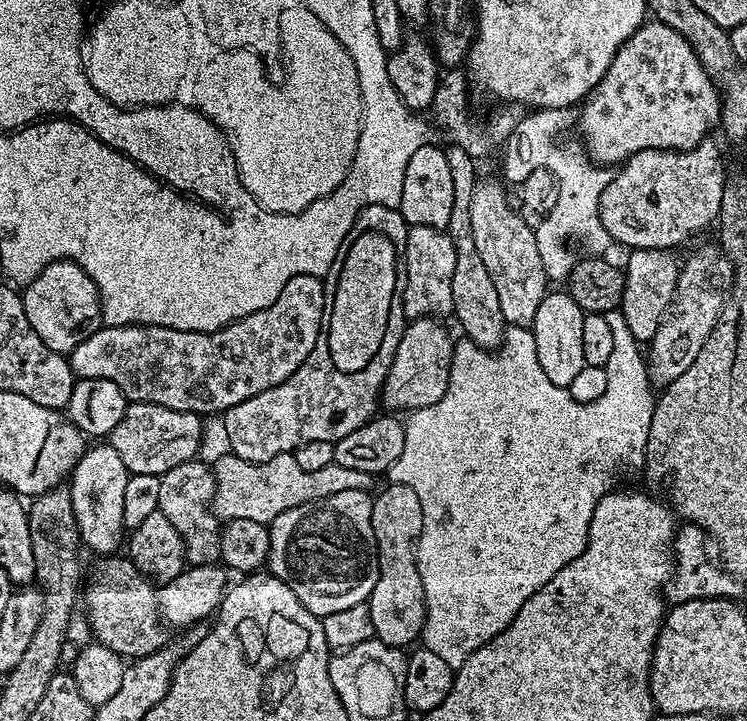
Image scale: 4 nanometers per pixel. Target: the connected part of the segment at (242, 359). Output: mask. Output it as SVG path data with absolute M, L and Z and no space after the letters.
M295 276L282 286L282 294L278 294L266 310L235 320L217 332L187 332L157 324L101 326L94 334L78 342L76 352L88 360L88 369L82 372L83 379L106 378L106 382L114 382L129 401L197 414L223 414L238 406L238 402L246 402L246 398L254 398L254 394L262 394L262 390L270 390L270 386L286 382L286 378L306 362L310 350L314 350L318 342L323 313L324 280L319 276Z

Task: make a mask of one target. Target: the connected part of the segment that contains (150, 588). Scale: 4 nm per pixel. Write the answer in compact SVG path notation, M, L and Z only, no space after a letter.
M124 554L107 557L104 568L92 572L92 581L87 581L82 592L82 604L88 607L88 624L92 627L95 643L114 650L121 658L140 660L154 654L169 643L169 625L160 619L158 588L134 566Z

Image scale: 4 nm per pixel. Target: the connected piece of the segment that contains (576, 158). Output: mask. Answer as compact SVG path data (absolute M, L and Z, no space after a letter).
M546 109L546 116L540 116L538 120L540 142L536 150L532 150L534 160L538 160L538 168L520 186L524 203L552 204L548 217L534 228L538 254L542 254L542 266L552 282L567 281L573 266L578 263L578 256L572 253L568 245L571 240L577 240L588 254L604 254L610 247L608 235L600 221L600 199L613 173L607 167L597 166L581 143L559 142L565 130L571 125L573 127L575 122L576 116L571 109Z

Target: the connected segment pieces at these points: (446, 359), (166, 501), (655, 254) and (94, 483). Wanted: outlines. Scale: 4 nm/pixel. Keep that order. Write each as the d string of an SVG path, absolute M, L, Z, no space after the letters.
M436 318L408 320L402 338L398 342L398 350L394 354L392 368L384 379L382 404L388 410L407 414L418 408L434 406L442 394L446 394L446 386L450 382L450 362L454 339L443 328Z
M187 460L174 470L166 470L158 486L158 510L170 518L174 530L184 543L184 558L189 565L215 564L220 560L221 521L212 512L212 499L216 493L216 474L201 460Z
M634 248L627 253L628 264L624 268L624 289L619 310L625 316L630 333L638 342L651 342L658 326L668 315L672 301L676 299L678 274L682 264L671 251L663 248Z
M96 442L85 447L84 457L72 471L68 493L74 502L74 518L78 522L80 538L85 549L92 552L112 554L121 547L125 535L124 515L122 514L122 494L126 494L126 482L130 475L126 462L114 450L111 442Z

